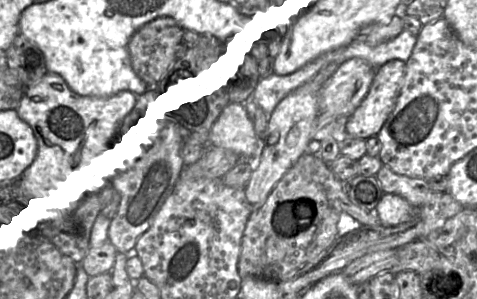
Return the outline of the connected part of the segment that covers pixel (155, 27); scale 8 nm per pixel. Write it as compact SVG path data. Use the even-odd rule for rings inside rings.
M170 17L157 18L139 28L128 44L131 65L136 75L143 80L148 91L164 87L176 72L176 54L183 43L184 30Z

